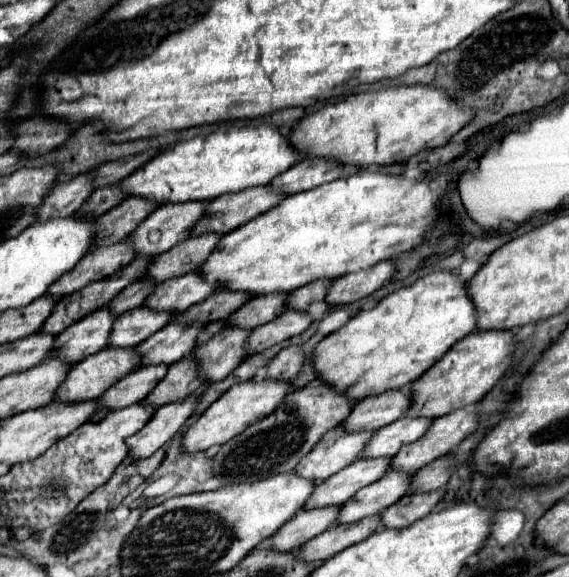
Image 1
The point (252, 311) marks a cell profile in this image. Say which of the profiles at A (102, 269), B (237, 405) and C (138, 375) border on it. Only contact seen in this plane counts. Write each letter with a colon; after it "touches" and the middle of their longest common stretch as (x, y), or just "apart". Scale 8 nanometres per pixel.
A: apart
B: apart
C: apart

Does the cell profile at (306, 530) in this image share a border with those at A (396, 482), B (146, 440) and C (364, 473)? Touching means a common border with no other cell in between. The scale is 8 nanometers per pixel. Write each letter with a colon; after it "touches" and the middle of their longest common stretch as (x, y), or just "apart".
A: touches (337, 515)
B: apart
C: touches (321, 507)

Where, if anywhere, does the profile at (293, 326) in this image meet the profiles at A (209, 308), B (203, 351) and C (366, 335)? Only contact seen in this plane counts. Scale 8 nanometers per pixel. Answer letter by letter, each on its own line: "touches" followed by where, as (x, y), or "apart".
A: apart
B: touches (246, 343)
C: apart

